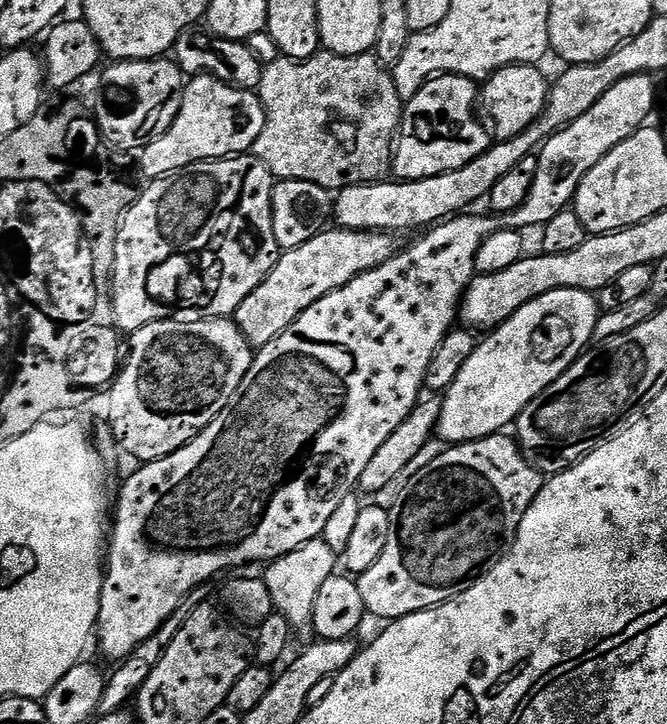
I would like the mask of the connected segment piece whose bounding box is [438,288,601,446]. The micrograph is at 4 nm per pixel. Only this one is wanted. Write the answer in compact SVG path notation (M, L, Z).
M569 288L542 294L542 298L534 298L534 302L522 306L522 310L477 343L466 366L458 370L458 378L454 378L452 385L443 393L438 421L439 439L448 446L469 444L472 440L503 433L507 424L508 427L515 425L522 410L526 410L526 406L530 406L530 402L534 402L534 398L538 398L538 394L554 383L593 343L592 331L600 313L597 297L593 293Z

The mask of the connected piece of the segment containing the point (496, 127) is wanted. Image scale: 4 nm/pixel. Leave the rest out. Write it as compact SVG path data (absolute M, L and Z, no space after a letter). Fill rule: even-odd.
M507 64L483 81L478 92L478 112L493 141L509 140L522 134L522 130L530 127L542 114L550 80L540 70L530 64Z

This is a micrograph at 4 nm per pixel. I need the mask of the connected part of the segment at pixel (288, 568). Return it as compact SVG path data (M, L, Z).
M324 539L306 542L298 550L290 554L280 556L271 561L268 568L262 573L262 579L266 590L270 590L272 607L279 615L284 616L292 623L293 629L311 625L314 614L314 602L318 599L318 590L337 571L338 554L330 548Z

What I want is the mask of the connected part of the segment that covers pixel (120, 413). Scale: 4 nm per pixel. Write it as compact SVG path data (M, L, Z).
M235 319L199 320L198 322L178 322L163 320L142 330L131 333L132 349L127 349L126 359L118 375L107 389L108 420L113 437L121 449L125 448L136 462L161 460L186 446L222 410L235 401L242 382L252 365L254 349L236 325Z

